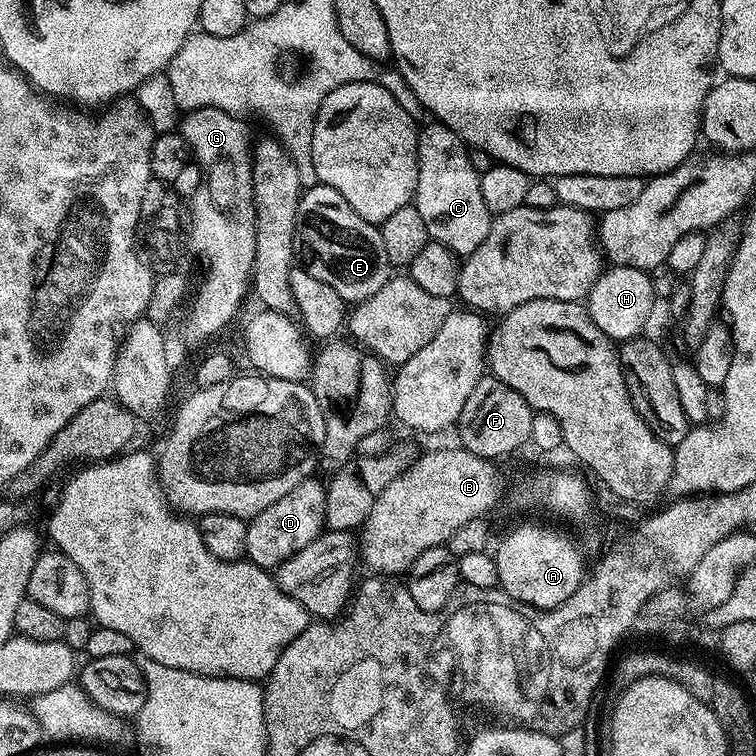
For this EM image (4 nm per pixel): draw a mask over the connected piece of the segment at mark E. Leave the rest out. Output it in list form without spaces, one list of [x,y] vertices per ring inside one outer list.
[[[319,182],[307,189],[298,202],[292,250],[298,257],[299,267],[314,274],[314,278],[321,282],[328,283],[333,290],[338,290],[338,294],[346,302],[359,302],[378,294],[378,290],[382,290],[384,283],[390,279],[390,265],[386,249],[382,246],[379,227],[354,214],[354,206],[350,206],[350,202],[346,202],[346,198],[338,194],[338,190]]]

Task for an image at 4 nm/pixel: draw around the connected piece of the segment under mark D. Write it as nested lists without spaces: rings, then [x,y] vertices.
[[[309,478],[298,482],[290,494],[278,498],[274,506],[266,506],[262,514],[248,520],[246,530],[246,550],[244,556],[265,570],[275,570],[286,558],[298,554],[302,546],[310,546],[314,538],[318,538],[325,531],[324,511],[326,510],[327,487],[319,484],[316,478]]]

